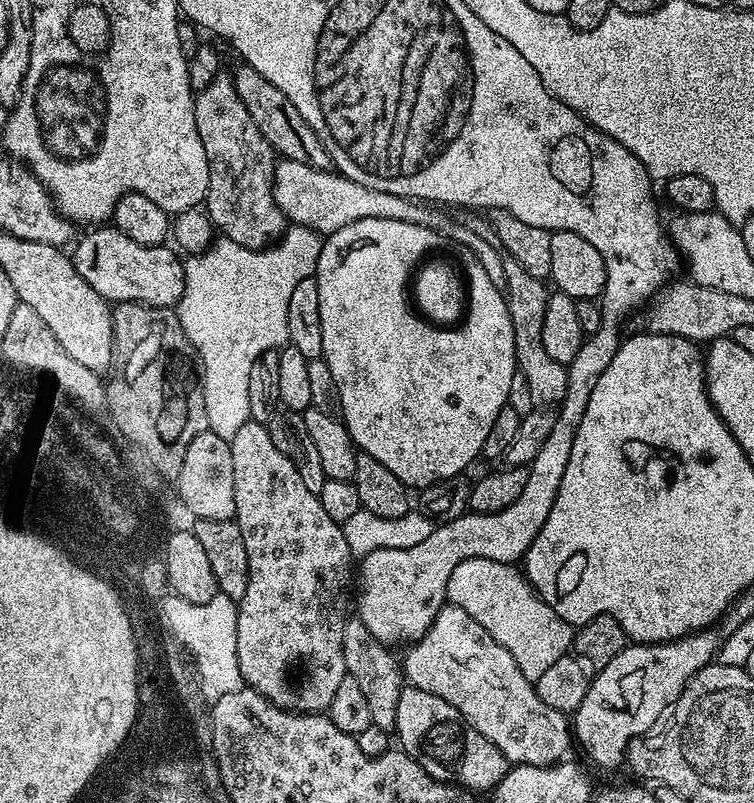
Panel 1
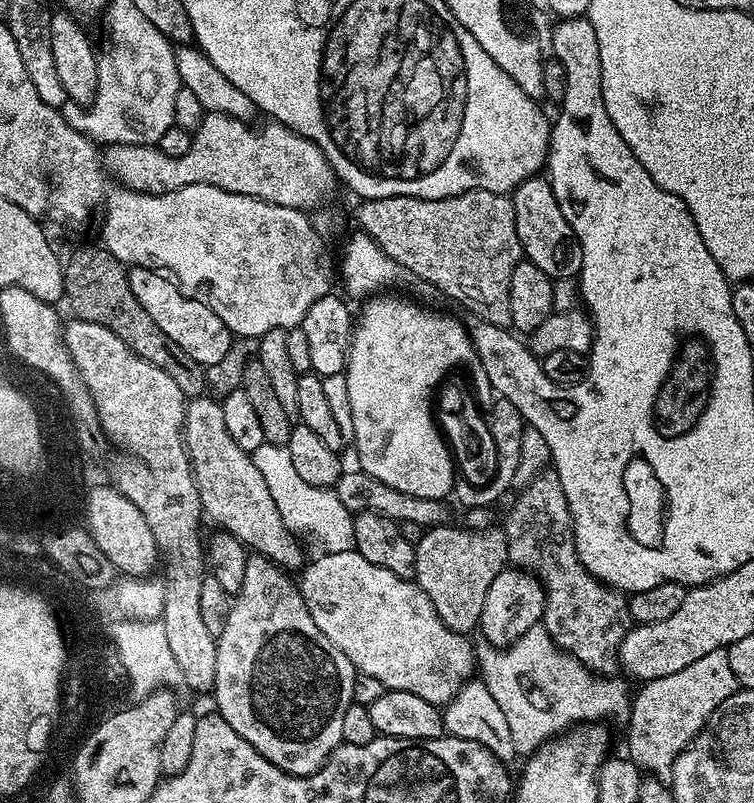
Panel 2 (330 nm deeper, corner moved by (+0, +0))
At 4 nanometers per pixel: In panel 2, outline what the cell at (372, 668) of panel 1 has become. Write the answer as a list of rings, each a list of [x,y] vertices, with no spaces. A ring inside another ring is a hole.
[[[201,394],[189,399],[184,410],[184,445],[192,463],[203,515],[238,537],[253,553],[273,560],[285,570],[303,569],[306,557],[300,549],[301,541],[282,522],[282,514],[278,514],[258,466],[254,466],[250,453],[230,438],[222,406],[211,398]]]

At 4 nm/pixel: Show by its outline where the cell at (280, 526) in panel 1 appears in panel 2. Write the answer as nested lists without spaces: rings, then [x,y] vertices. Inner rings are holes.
[[[259,554],[249,555],[246,562],[246,574],[242,578],[242,590],[232,601],[232,609],[226,618],[226,627],[222,629],[222,634],[216,637],[218,666],[211,691],[216,692],[215,711],[222,718],[226,718],[226,722],[230,722],[231,728],[238,734],[242,734],[242,738],[246,738],[246,742],[250,742],[250,746],[254,746],[254,750],[258,750],[258,754],[262,754],[262,758],[266,758],[271,764],[278,766],[291,776],[309,776],[324,767],[330,754],[342,742],[342,718],[349,706],[353,704],[354,678],[358,673],[356,667],[350,662],[350,658],[346,658],[346,654],[342,654],[342,650],[338,650],[338,646],[334,646],[334,642],[330,642],[330,638],[326,638],[326,634],[322,634],[322,630],[318,630],[318,626],[314,626],[314,618],[310,618],[310,610],[300,594],[297,581],[293,577],[291,580],[288,576],[291,575],[273,560],[267,560],[266,557]]]

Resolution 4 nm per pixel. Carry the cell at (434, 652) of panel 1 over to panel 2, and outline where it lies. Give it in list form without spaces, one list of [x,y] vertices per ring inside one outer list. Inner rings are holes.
[[[358,551],[324,552],[313,564],[312,561],[305,563],[298,576],[298,587],[310,610],[310,618],[314,618],[314,626],[350,658],[357,673],[378,678],[385,689],[418,694],[426,702],[443,706],[456,697],[464,681],[473,679],[477,671],[478,656],[472,653],[472,644],[468,641],[471,639],[446,627],[415,579],[404,580],[398,574],[390,574],[390,570],[374,566],[374,562],[366,562]]]

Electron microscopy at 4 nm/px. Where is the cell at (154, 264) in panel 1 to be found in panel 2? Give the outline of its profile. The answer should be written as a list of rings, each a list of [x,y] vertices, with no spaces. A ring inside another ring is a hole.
[[[129,267],[128,281],[130,290],[134,290],[134,298],[138,298],[138,303],[145,308],[146,314],[154,318],[154,323],[162,329],[162,334],[166,334],[170,342],[182,346],[182,350],[186,350],[194,362],[207,366],[226,358],[234,343],[233,333],[229,332],[222,318],[218,318],[218,314],[214,314],[214,310],[210,310],[203,299],[186,295],[175,280],[154,268]]]

